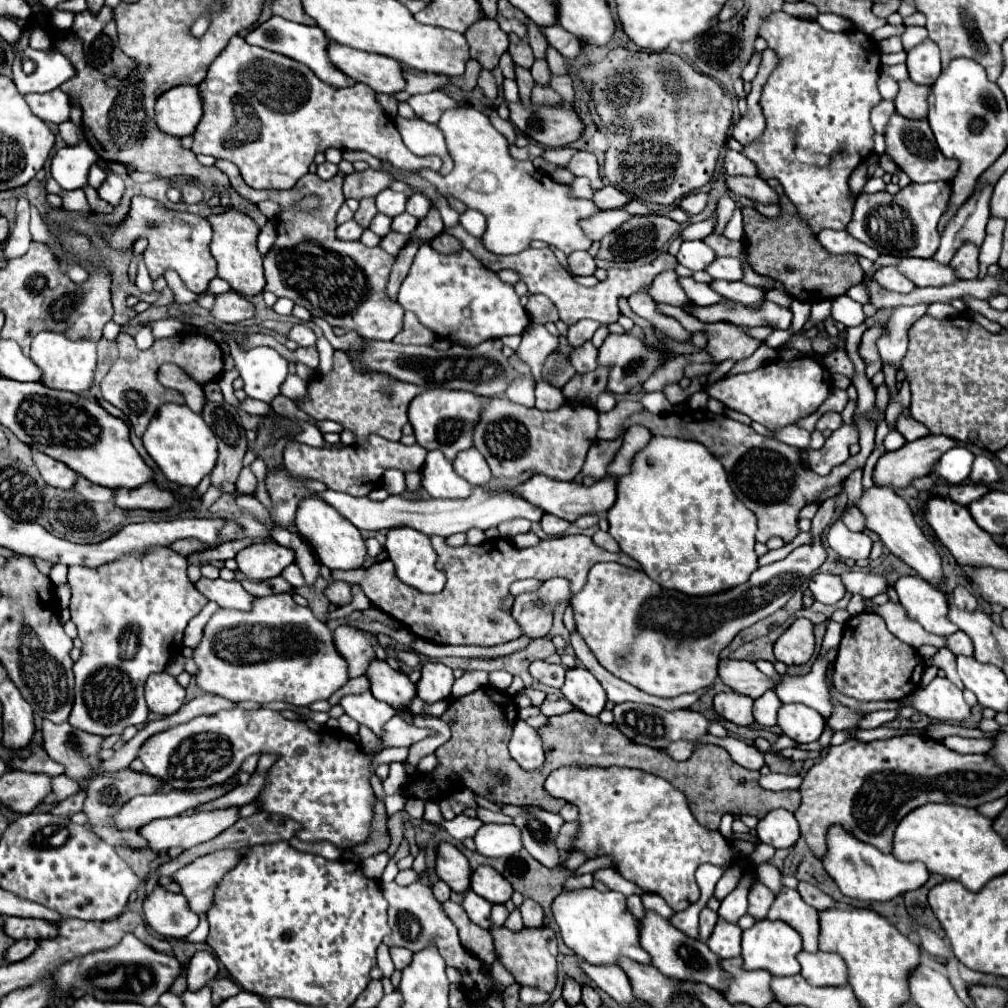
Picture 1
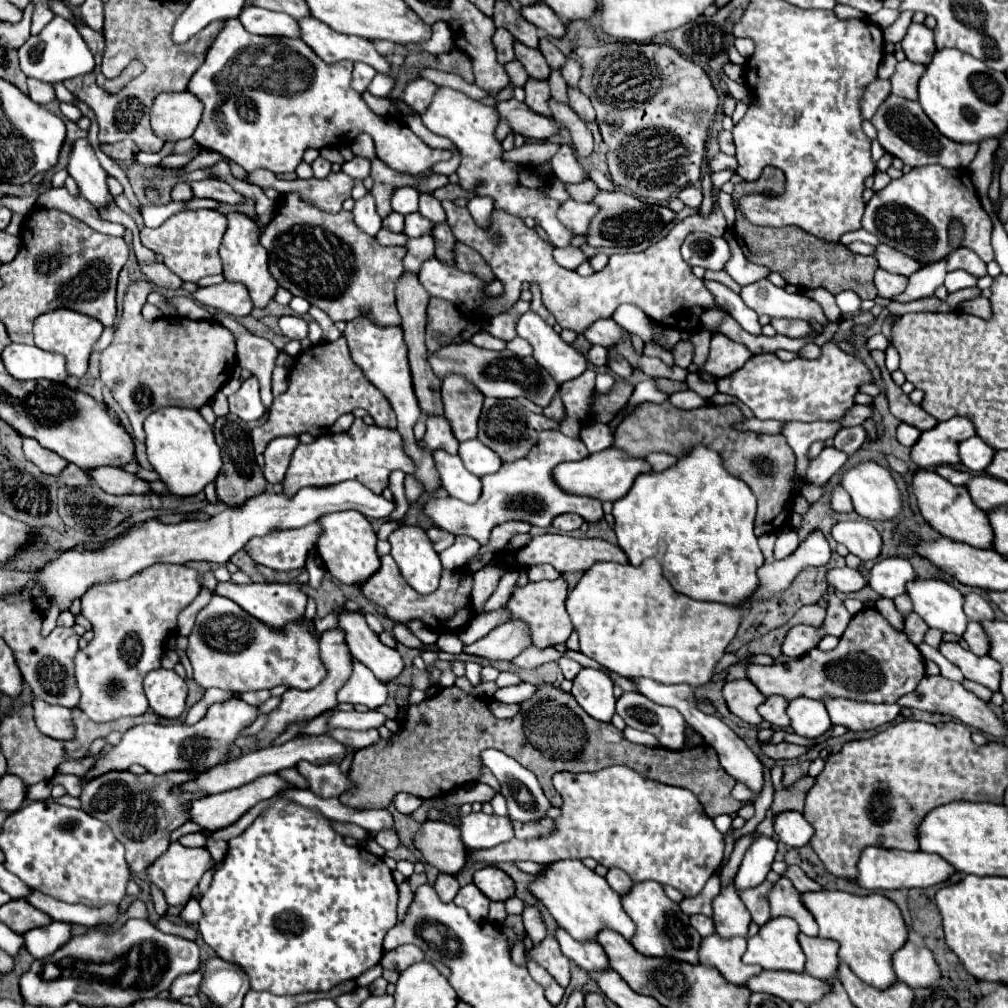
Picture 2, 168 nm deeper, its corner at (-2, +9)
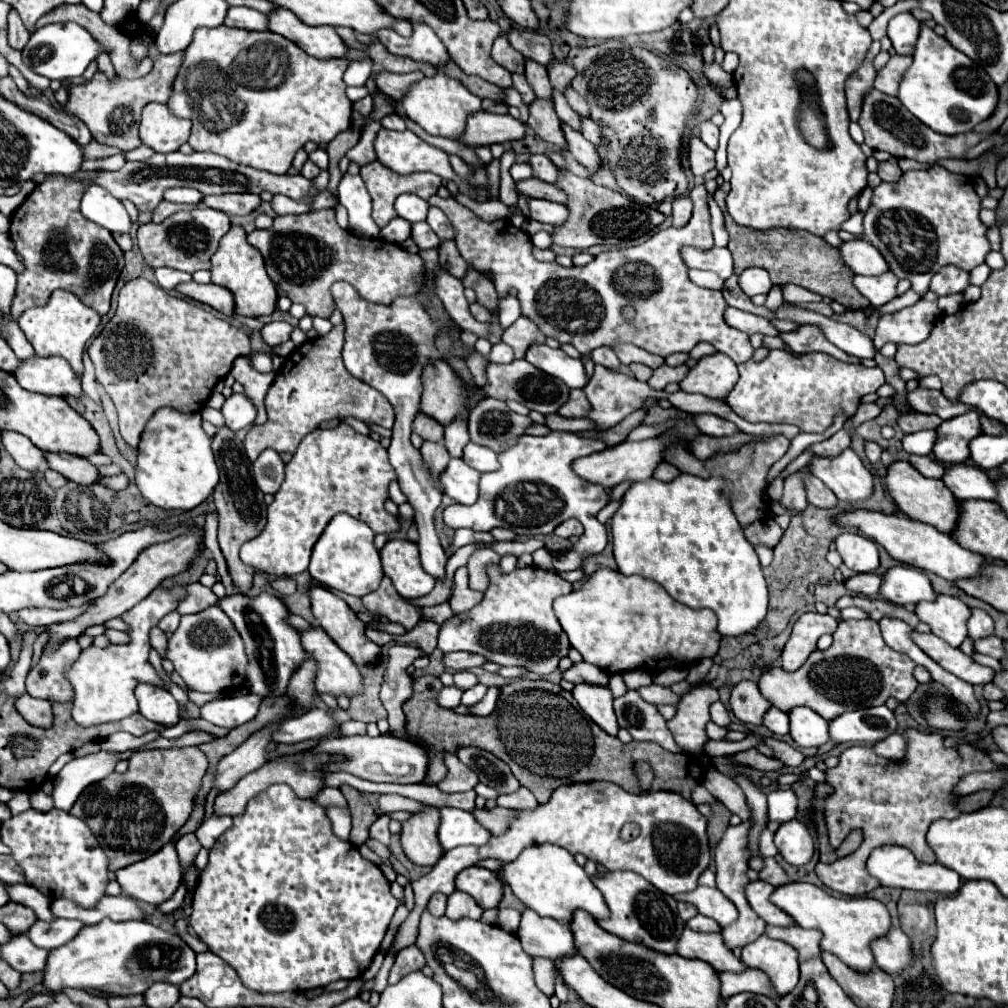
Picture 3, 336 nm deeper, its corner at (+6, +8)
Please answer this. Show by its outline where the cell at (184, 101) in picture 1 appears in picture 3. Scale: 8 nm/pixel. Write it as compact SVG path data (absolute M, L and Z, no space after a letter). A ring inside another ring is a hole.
M149 103L143 107L139 139L153 151L157 153L177 151L183 143L187 143L189 131L191 123L187 119L173 117L167 105Z

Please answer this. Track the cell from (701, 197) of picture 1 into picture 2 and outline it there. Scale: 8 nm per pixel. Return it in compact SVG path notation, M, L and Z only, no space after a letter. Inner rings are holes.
M689 186L689 188L683 188L679 192L679 200L683 200L691 208L699 208L701 200L703 200L703 194L701 194L701 190L697 186Z

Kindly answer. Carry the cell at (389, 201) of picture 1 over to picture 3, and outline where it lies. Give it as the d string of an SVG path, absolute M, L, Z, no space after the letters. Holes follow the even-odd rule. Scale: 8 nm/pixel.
M401 195L397 197L395 201L395 209L397 209L397 215L411 221L411 223L417 223L417 221L425 221L427 219L427 211L429 211L429 203L417 195Z

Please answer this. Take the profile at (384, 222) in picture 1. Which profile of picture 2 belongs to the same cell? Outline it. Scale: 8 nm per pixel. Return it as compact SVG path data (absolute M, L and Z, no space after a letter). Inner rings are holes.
M391 212L389 216L383 218L383 228L391 232L403 232L403 216L397 212Z

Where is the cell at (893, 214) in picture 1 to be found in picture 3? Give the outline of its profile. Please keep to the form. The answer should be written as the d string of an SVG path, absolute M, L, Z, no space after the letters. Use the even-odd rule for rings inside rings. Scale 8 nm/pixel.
M933 165L927 171L907 171L897 183L881 183L873 189L871 207L865 213L863 227L865 239L873 243L891 265L889 271L897 279L907 279L911 289L923 295L929 289L931 277L945 265L957 265L963 271L971 271L985 263L985 255L991 251L987 241L987 229L979 219L981 199L975 193L975 181L967 175L957 175L941 165Z

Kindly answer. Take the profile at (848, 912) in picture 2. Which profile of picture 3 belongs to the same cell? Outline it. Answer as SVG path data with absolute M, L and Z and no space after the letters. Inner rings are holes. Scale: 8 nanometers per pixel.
M789 881L773 891L771 903L785 911L797 925L805 929L819 929L823 933L821 949L835 953L841 961L845 961L851 969L857 971L869 971L875 965L869 941L883 937L891 927L889 911L881 901L869 897L839 899L811 883Z

